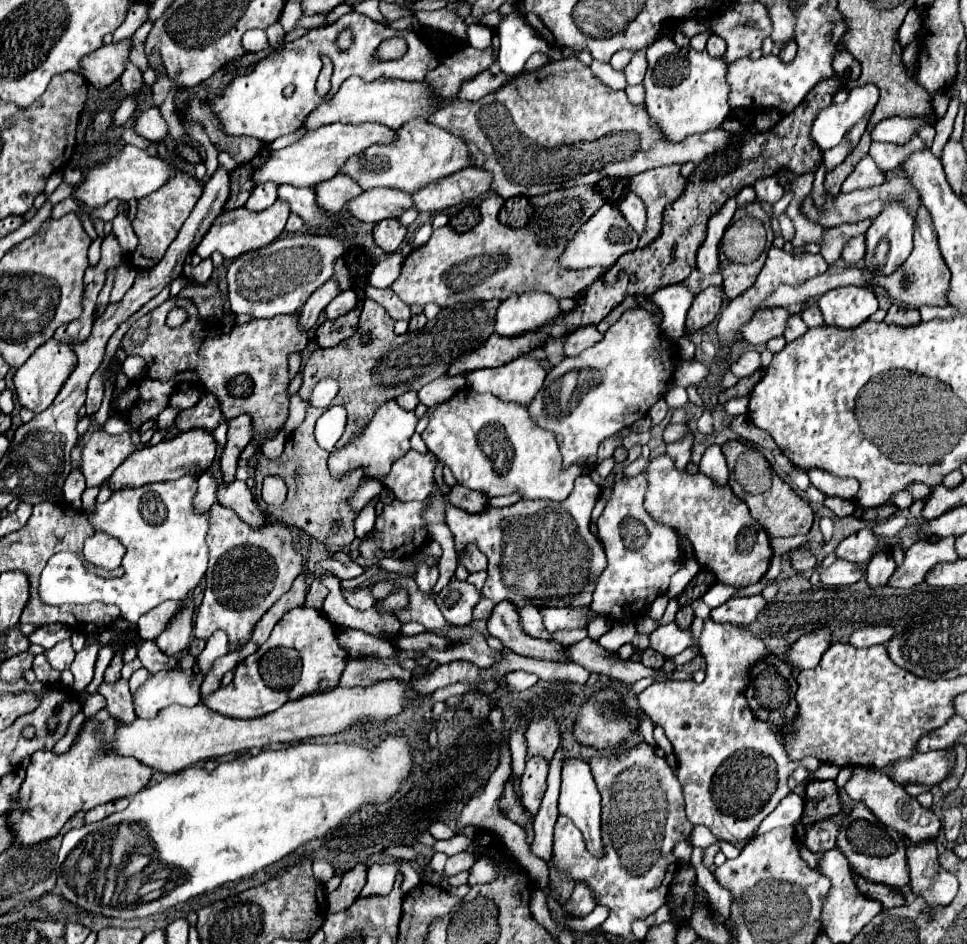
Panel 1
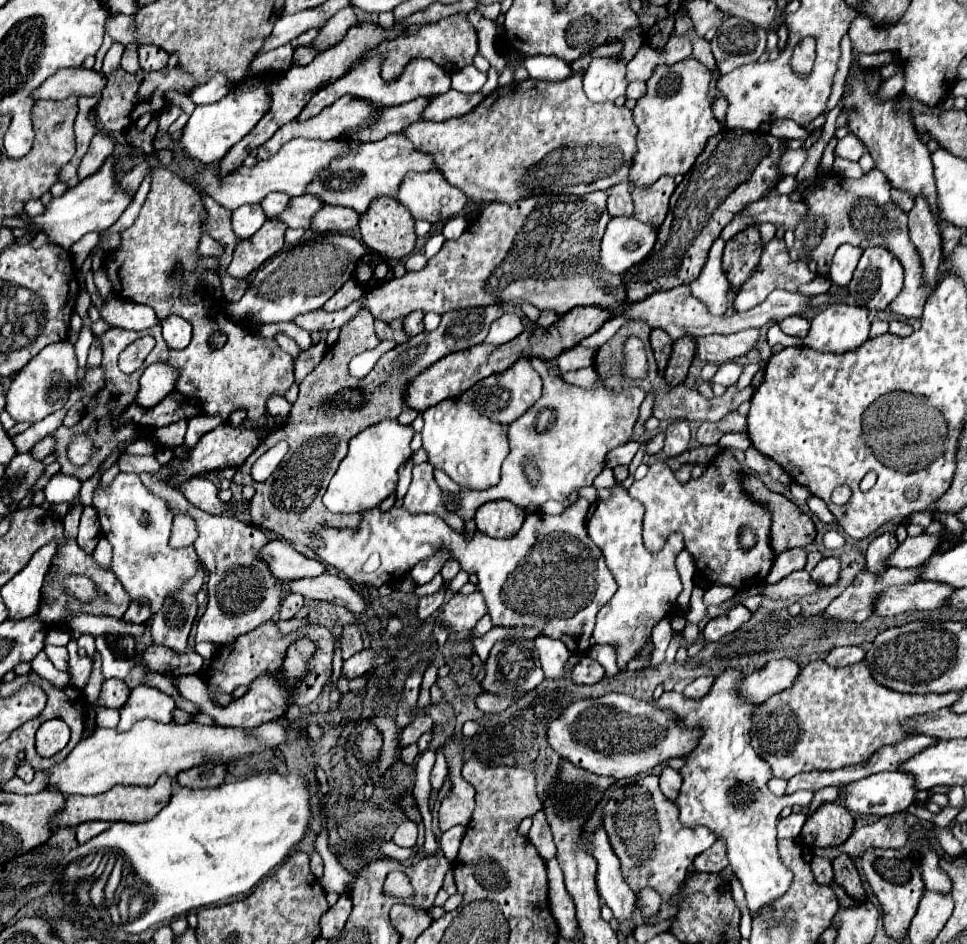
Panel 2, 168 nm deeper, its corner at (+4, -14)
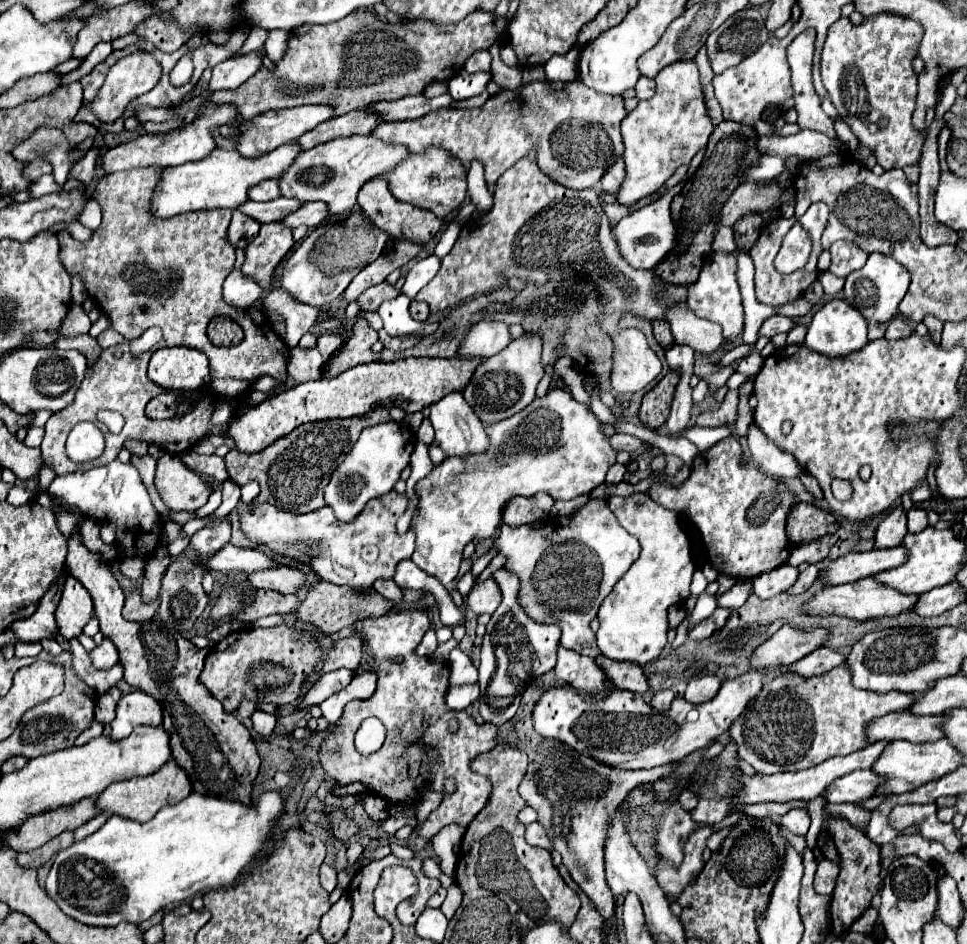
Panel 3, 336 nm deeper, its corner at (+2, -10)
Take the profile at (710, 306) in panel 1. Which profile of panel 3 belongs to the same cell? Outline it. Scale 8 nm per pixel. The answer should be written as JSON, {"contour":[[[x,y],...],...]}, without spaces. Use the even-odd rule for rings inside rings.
{"contour":[[[669,372],[653,390],[649,390],[643,396],[643,404],[639,410],[639,420],[645,424],[649,430],[657,430],[665,424],[673,400],[673,390],[677,384],[677,374]]]}

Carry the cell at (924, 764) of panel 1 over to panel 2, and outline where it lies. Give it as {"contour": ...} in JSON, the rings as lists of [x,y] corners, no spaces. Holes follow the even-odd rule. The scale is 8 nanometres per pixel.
{"contour":[[[879,772],[847,786],[843,804],[857,814],[889,816],[915,802],[915,778],[907,772]]]}

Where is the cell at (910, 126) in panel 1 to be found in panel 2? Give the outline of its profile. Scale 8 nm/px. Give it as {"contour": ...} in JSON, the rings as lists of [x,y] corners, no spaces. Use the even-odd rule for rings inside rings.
{"contour":[[[847,134],[843,140],[839,140],[835,152],[847,160],[853,160],[857,162],[865,152],[867,152],[867,146],[863,146],[859,142],[859,138],[855,138],[855,134]]]}

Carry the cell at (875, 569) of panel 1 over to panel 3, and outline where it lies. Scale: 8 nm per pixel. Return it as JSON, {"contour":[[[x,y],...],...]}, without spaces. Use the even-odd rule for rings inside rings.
{"contour":[[[899,504],[879,524],[875,532],[875,548],[893,548],[903,542],[907,534],[907,512]]]}

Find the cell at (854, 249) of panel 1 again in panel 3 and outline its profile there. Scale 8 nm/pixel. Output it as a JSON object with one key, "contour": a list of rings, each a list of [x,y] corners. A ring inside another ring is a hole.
{"contour":[[[839,240],[829,250],[831,250],[829,272],[833,272],[835,276],[841,276],[841,278],[847,278],[853,270],[859,270],[867,260],[867,254],[861,252],[853,242]]]}

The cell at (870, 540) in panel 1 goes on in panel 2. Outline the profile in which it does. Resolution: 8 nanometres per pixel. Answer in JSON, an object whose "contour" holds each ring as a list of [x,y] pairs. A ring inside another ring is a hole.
{"contour":[[[823,558],[811,572],[811,578],[815,582],[821,582],[823,586],[829,586],[829,584],[835,584],[839,580],[839,572],[841,572],[841,560],[839,558]]]}

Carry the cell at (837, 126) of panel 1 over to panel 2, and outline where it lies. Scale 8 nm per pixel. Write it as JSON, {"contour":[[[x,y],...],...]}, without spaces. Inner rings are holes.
{"contour":[[[805,148],[789,150],[789,152],[783,154],[779,170],[783,170],[785,176],[795,176],[801,170],[801,166],[805,164],[805,160],[807,160],[807,150]]]}

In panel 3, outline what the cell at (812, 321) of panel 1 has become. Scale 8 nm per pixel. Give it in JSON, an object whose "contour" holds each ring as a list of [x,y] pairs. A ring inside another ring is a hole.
{"contour":[[[775,314],[775,316],[771,316],[771,318],[767,318],[767,320],[763,322],[763,326],[761,326],[761,330],[759,330],[759,336],[773,338],[773,336],[779,334],[779,332],[789,332],[793,326],[795,326],[795,322],[793,322],[791,318],[785,318],[785,316]]]}

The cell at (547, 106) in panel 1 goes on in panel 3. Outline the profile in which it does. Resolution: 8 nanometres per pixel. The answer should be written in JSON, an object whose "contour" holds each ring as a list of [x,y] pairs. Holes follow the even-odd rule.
{"contour":[[[581,80],[575,82],[533,82],[527,86],[519,86],[517,90],[503,90],[501,94],[489,98],[479,108],[463,108],[463,110],[433,110],[433,114],[425,114],[425,118],[405,120],[405,122],[381,122],[373,128],[373,136],[381,138],[389,144],[401,144],[409,152],[419,154],[427,146],[439,146],[449,150],[455,158],[461,160],[465,168],[469,168],[471,160],[481,160],[485,166],[485,180],[493,186],[499,176],[509,170],[519,158],[523,158],[533,146],[537,146],[539,154],[539,168],[551,176],[557,184],[583,190],[593,188],[599,184],[601,176],[607,168],[623,154],[623,140],[621,140],[621,120],[627,116],[625,104],[621,96],[607,96],[589,90]]]}

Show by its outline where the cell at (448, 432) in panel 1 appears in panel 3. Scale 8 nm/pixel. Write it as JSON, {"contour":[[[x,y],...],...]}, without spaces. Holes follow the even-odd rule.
{"contour":[[[461,392],[447,394],[439,402],[431,406],[429,420],[435,428],[435,442],[441,446],[441,450],[447,456],[465,456],[465,454],[475,454],[475,452],[485,452],[489,448],[489,440],[485,434],[483,422],[473,414],[469,404],[465,402]]]}

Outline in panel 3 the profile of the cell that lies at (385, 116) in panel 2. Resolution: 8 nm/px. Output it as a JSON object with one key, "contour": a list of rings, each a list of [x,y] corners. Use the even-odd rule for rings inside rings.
{"contour":[[[353,110],[345,116],[331,118],[329,122],[315,126],[313,130],[309,130],[309,134],[303,134],[295,142],[297,146],[301,146],[301,150],[307,150],[317,144],[335,140],[337,136],[341,138],[341,136],[353,136],[353,134],[369,134],[379,122],[381,118],[375,114],[369,114],[365,110]]]}

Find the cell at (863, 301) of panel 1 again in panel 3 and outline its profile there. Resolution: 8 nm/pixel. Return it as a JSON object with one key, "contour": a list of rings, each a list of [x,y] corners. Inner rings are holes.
{"contour":[[[831,300],[821,310],[817,310],[807,328],[807,338],[805,338],[807,348],[811,348],[813,352],[821,352],[825,356],[847,356],[851,352],[861,350],[867,342],[869,340],[867,340],[865,318],[845,300]]]}

